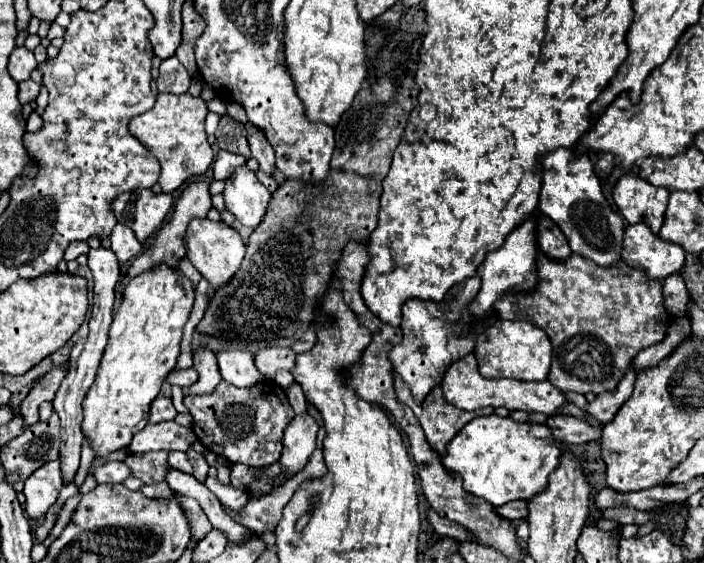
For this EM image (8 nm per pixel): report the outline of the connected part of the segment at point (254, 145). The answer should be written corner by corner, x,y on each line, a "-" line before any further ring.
245,123
245,129
247,129
247,141
251,145
251,153
259,161
259,169
271,175
275,171
275,153
271,143
265,139
261,129
257,129
253,123

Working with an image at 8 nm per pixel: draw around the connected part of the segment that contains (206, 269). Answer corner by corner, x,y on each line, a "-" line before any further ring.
207,217
191,219
185,235
185,247
187,247
187,257
201,271
201,275
211,283
213,289
225,285
237,273
245,257
245,243
241,235
225,221
211,221

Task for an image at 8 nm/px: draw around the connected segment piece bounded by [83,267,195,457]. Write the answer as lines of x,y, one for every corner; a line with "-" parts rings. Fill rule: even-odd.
155,267
155,271
145,271
127,283
121,305
113,315
109,343
95,383
83,401
83,433
91,439
95,457
129,447
133,435
147,425
149,405
181,355
183,327
193,303
191,279
173,267

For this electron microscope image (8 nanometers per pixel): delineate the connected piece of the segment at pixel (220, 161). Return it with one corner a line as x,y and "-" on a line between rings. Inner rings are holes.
219,151
217,159
215,159
215,165
213,165
213,177
215,179
227,179
235,167
241,167
245,165
245,157
243,155
235,155
235,153
229,153
229,151

